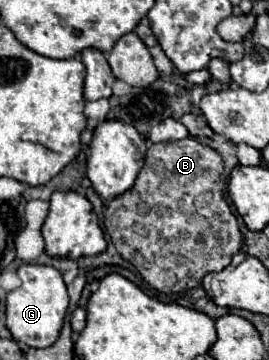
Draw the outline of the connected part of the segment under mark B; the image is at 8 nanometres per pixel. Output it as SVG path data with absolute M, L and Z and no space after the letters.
M186 137L180 141L164 141L150 145L146 163L140 169L134 187L106 203L104 227L112 237L116 251L130 261L150 287L162 293L178 293L194 289L202 283L206 273L222 271L230 265L234 253L242 249L244 237L238 227L238 219L224 199L224 161L218 151L200 141Z

